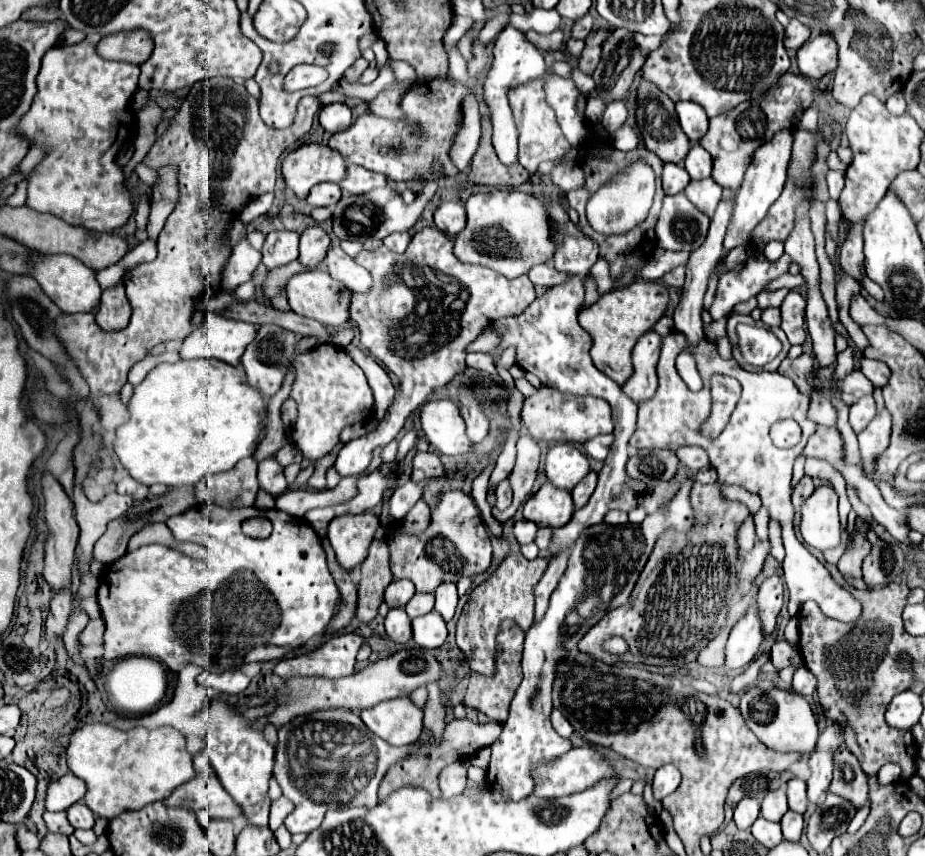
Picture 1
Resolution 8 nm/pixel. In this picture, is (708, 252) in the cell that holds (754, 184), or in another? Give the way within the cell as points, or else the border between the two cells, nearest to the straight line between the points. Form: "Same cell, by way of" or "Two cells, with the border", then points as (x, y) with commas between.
Two cells, with the border (726, 252), (724, 240), (729, 223), (731, 223), (733, 218), (738, 190)

